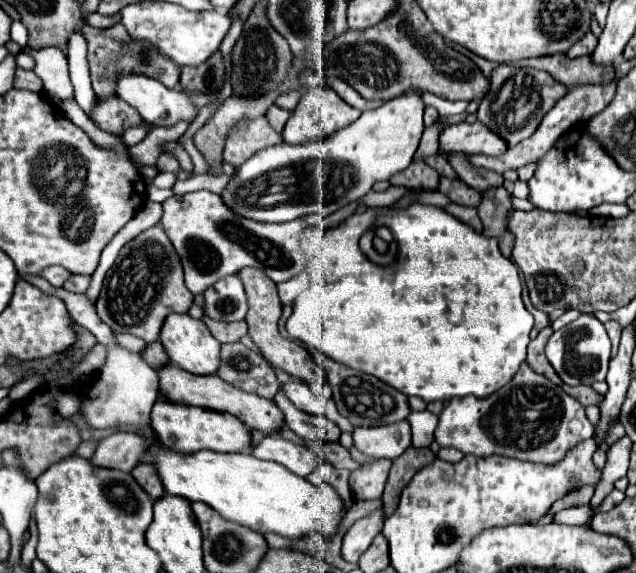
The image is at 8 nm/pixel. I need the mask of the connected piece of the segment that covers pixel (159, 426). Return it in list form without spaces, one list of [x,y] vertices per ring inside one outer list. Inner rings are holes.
[[[161,394],[157,396],[153,410],[151,410],[151,428],[155,430],[159,442],[165,448],[173,448],[181,454],[193,454],[199,450],[213,450],[213,452],[243,452],[245,448],[251,446],[251,436],[249,430],[243,422],[239,422],[239,418],[233,418],[229,414],[217,414],[213,410],[205,410],[205,408],[195,408],[195,406],[185,406],[185,404],[177,404],[173,406],[173,402],[161,402]]]

